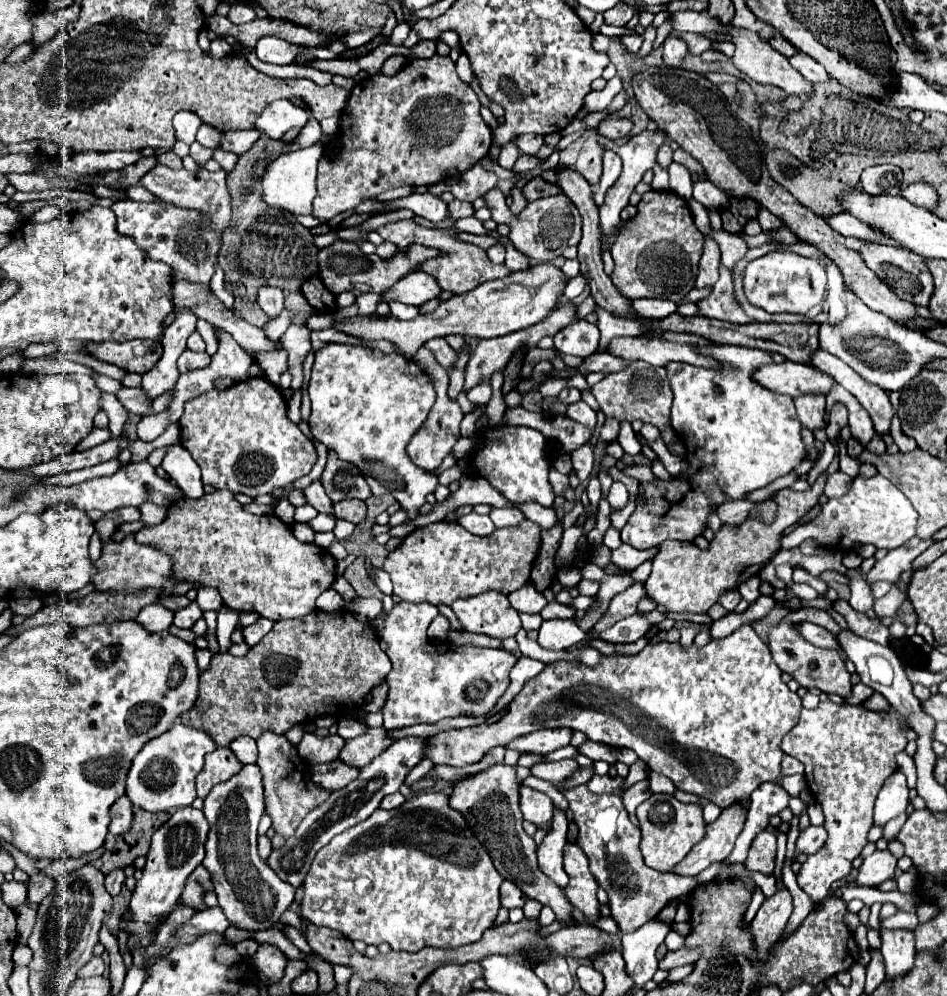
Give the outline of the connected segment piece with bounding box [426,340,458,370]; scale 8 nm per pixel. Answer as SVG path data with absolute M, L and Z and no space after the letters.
M430 340L430 342L426 342L426 348L430 348L434 352L438 364L442 364L446 370L450 370L458 360L456 352L444 340Z

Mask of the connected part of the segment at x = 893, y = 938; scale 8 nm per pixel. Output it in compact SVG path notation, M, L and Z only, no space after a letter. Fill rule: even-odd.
M882 930L882 958L886 966L886 978L894 980L908 974L914 968L914 932L910 930Z

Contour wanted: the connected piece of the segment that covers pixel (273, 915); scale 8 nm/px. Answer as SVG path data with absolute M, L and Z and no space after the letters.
M254 764L242 766L234 778L214 786L214 790L204 800L204 816L210 822L210 834L202 864L212 874L218 904L230 926L248 932L274 928L280 916L294 902L294 888L288 882L282 882L258 856L256 830L262 812L264 782L258 766Z

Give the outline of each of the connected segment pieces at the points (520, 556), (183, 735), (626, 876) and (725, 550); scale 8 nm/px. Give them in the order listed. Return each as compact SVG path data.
M442 520L416 528L388 554L382 570L388 572L394 594L404 602L452 606L458 598L478 596L488 590L510 594L530 582L530 572L540 554L540 526L524 520L518 526L498 528L490 536L474 536L458 522Z
M178 718L168 732L146 742L146 746L138 752L126 780L126 796L134 806L140 806L148 812L192 806L196 800L194 778L204 766L204 756L216 748L216 742L206 732L184 726Z
M586 786L562 792L574 812L574 822L580 828L578 846L590 862L590 872L608 894L610 916L616 920L620 932L634 932L642 924L654 920L658 912L678 896L686 896L698 884L696 878L662 874L648 868L640 854L640 830L630 822L620 796L592 794Z
M818 476L808 492L792 492L788 488L778 492L774 496L774 500L778 502L778 516L774 524L762 524L758 512L754 510L740 526L724 524L724 528L710 542L708 550L700 550L692 542L664 542L660 546L660 552L652 560L654 568L644 582L648 596L656 604L664 604L666 610L706 614L708 608L714 606L724 592L738 588L746 578L760 572L760 568L776 554L782 530L794 526L812 506L818 504L818 496L822 494L824 484L826 482L820 482Z

